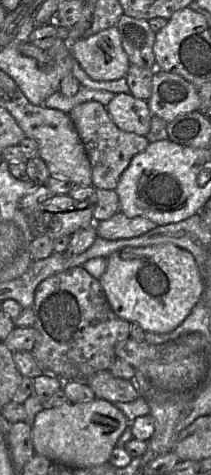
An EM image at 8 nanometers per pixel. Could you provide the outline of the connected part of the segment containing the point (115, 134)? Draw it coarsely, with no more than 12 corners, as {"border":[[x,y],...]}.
{"border":[[98,101],[70,117],[90,160],[92,186],[115,190],[150,142],[119,129]]}

